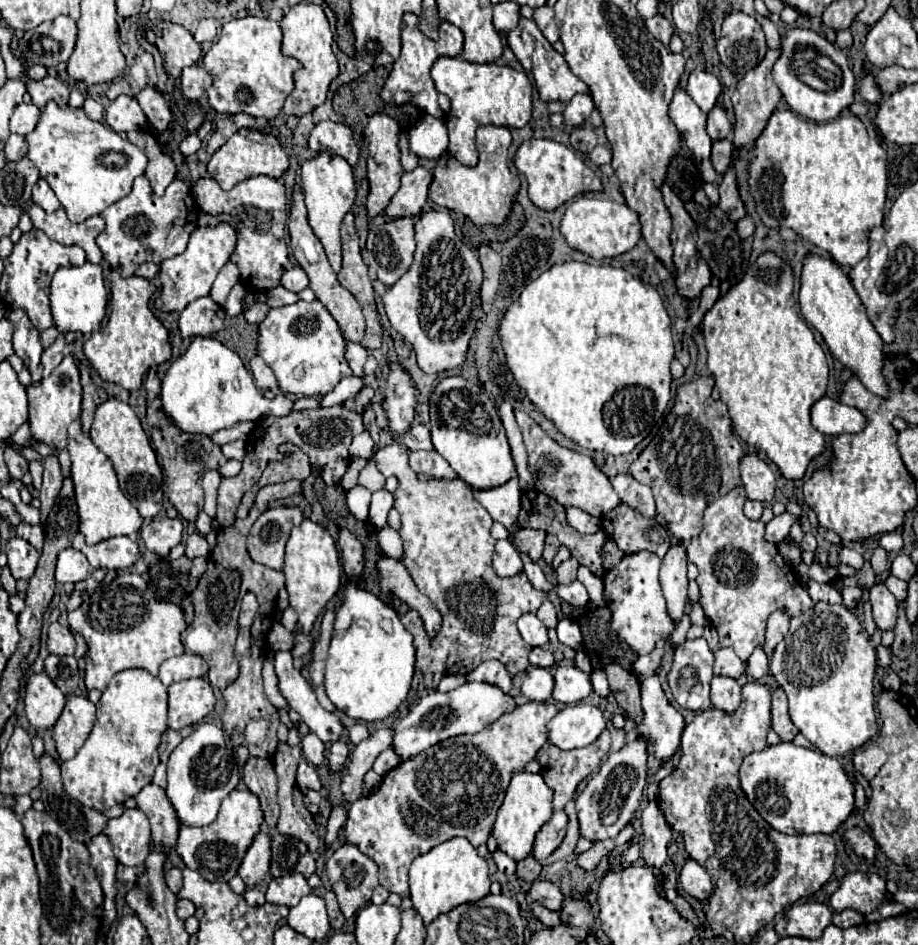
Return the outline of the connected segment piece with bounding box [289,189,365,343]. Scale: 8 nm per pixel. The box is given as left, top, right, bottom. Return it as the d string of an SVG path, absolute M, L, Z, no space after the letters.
M297 189L293 193L293 203L291 203L291 211L289 211L289 233L291 233L291 249L293 249L293 255L295 255L297 263L303 267L303 271L307 273L311 291L329 309L329 313L333 315L333 319L339 323L345 339L355 341L355 343L361 341L361 337L365 333L365 319L363 319L361 307L359 307L357 299L347 289L343 289L341 283L337 281L337 275L333 273L333 269L331 269L331 265L327 261L327 255L323 251L323 245L319 243L319 239L311 231L311 227L307 223L307 207L303 203L303 191L301 189Z

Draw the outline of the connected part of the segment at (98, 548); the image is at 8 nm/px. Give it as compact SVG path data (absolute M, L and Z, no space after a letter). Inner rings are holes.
M77 533L73 537L73 549L83 551L89 563L101 569L127 569L139 557L137 543L129 537L111 537L97 545L87 545L85 537Z

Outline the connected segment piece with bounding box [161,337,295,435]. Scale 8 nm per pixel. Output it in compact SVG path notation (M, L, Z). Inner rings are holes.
M211 337L193 339L185 355L171 363L161 387L163 409L171 421L187 433L203 435L213 435L215 431L233 427L239 421L259 421L265 415L289 415L295 403L283 393L279 393L279 399L265 399L257 391L253 375L245 369L239 355Z

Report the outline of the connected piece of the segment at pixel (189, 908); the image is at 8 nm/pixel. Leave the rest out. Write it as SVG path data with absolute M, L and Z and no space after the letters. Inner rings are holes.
M179 899L177 901L177 915L179 915L179 919L189 919L189 917L193 917L193 913L195 913L195 905L191 903L191 901L187 901L187 899Z

